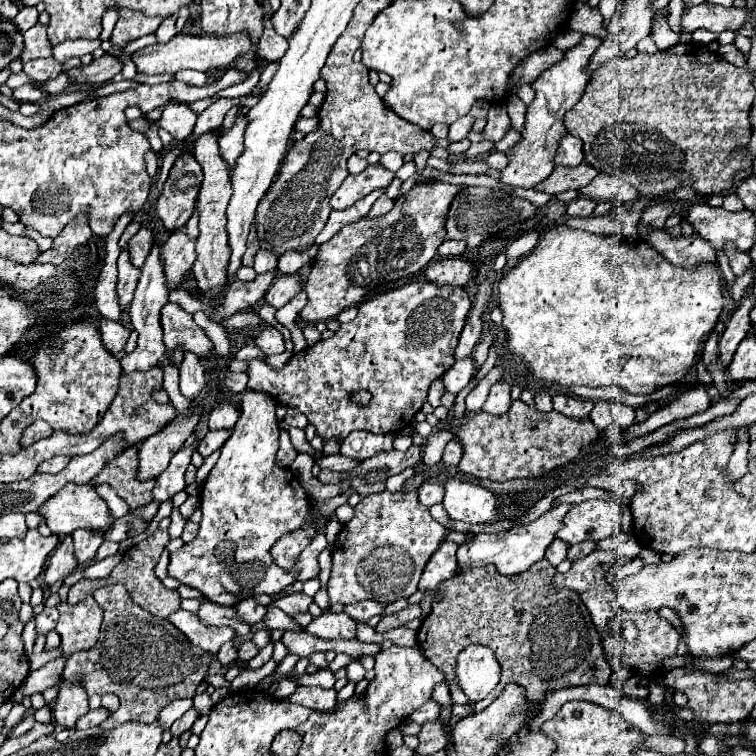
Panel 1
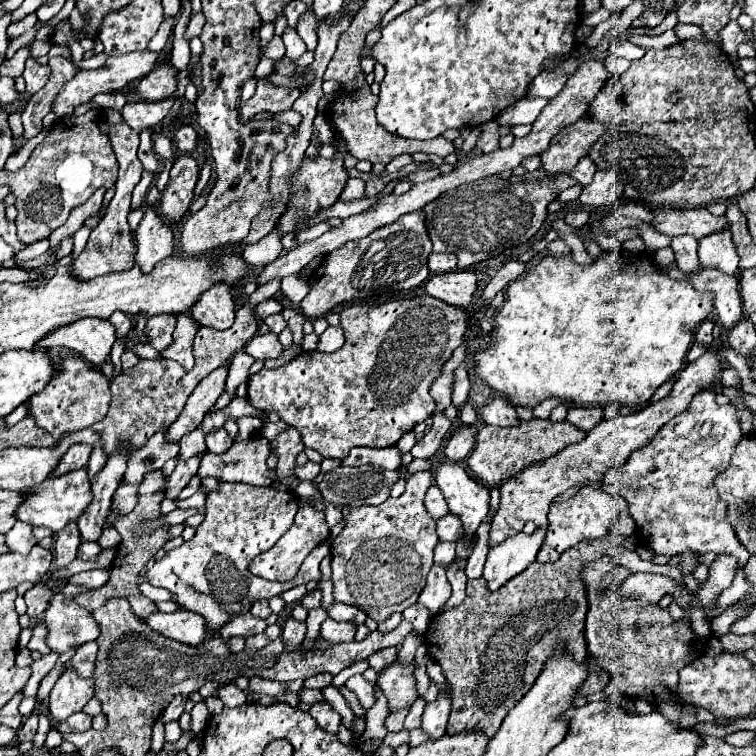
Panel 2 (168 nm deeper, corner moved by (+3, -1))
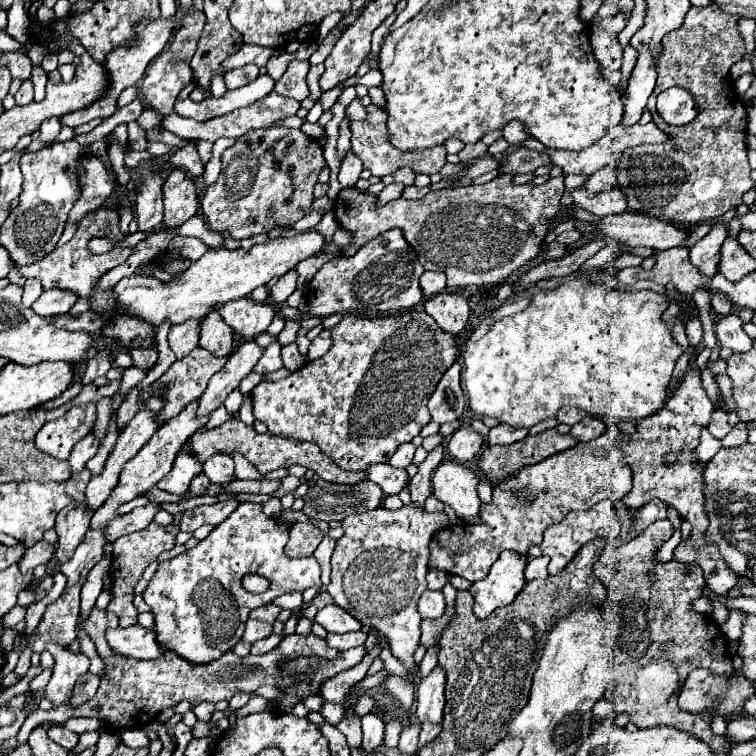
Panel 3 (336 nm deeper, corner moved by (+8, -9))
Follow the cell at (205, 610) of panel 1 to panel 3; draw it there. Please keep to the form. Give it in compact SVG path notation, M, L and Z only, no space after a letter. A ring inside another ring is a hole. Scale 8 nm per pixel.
M248 620L246 622L246 630L244 630L244 640L254 644L266 636L272 634L272 624L262 622L262 620Z

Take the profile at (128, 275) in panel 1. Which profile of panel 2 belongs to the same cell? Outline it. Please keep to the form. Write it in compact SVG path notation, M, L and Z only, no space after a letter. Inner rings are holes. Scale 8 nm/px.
M113 312L109 322L115 326L117 336L127 336L127 332L131 330L131 320L129 320L129 316L125 312Z

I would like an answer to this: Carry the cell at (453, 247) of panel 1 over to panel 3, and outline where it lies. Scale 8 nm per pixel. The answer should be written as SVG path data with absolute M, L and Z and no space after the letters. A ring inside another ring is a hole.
M424 272L422 278L420 278L420 288L422 288L422 294L424 298L432 298L440 292L446 290L446 276L444 272Z

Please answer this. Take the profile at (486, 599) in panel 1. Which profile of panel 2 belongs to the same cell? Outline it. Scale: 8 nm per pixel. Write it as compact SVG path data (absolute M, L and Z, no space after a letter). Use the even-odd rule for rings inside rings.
M605 538L579 542L565 550L557 562L529 564L525 572L517 574L495 592L487 588L485 578L467 580L467 598L463 604L447 608L431 618L423 644L452 685L449 732L483 730L491 738L507 712L531 690L561 640L565 642L565 652L569 652L575 662L587 664L589 668L589 678L579 686L579 692L589 696L607 688L611 680L609 672L587 660L587 596L585 584L581 584L579 578L581 568L605 556L607 550L609 542Z

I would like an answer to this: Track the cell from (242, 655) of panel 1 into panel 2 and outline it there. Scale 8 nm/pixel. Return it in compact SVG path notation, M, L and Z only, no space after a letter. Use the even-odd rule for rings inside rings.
M263 634L249 636L249 638L245 640L245 652L257 652L257 648L263 648L265 644L269 644L269 640L267 640Z

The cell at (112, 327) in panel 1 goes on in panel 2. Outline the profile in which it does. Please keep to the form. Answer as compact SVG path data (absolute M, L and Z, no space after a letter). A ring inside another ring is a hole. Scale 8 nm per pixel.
M83 318L77 320L75 324L69 324L45 336L45 340L41 340L37 346L39 348L65 346L83 354L91 364L101 364L109 356L113 342L115 342L115 328L109 320Z

